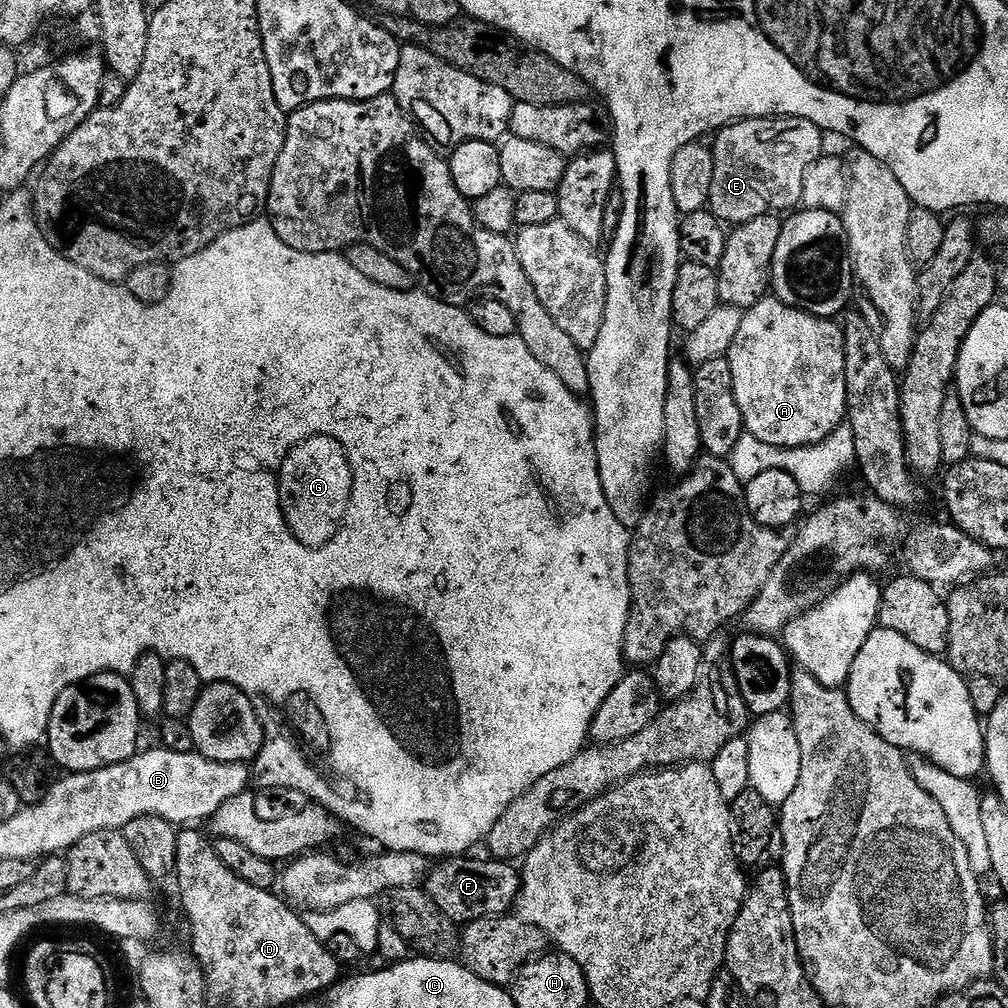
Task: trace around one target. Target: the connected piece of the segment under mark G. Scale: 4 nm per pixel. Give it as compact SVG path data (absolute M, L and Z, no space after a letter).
M329 436L303 440L280 463L278 487L280 508L293 536L307 548L326 546L340 531L352 503L352 467L348 455Z

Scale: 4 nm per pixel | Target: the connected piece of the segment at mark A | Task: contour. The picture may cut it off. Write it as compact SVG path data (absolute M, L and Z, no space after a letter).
M765 295L763 300L758 301L753 308L744 312L742 326L738 326L738 335L735 336L726 359L732 375L734 398L738 402L738 410L744 419L747 435L758 438L775 448L809 448L812 444L825 440L839 424L845 423L848 411L848 399L846 398L846 350L844 349L844 332L835 319L811 316L809 312L792 308L789 304L784 304L782 301L777 300L775 295Z

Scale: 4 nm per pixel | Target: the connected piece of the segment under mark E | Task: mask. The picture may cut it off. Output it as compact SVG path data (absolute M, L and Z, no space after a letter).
M793 116L738 120L720 129L714 136L716 145L710 148L713 181L707 207L728 226L795 209L800 204L806 170L825 155L824 139L825 133L814 122Z

